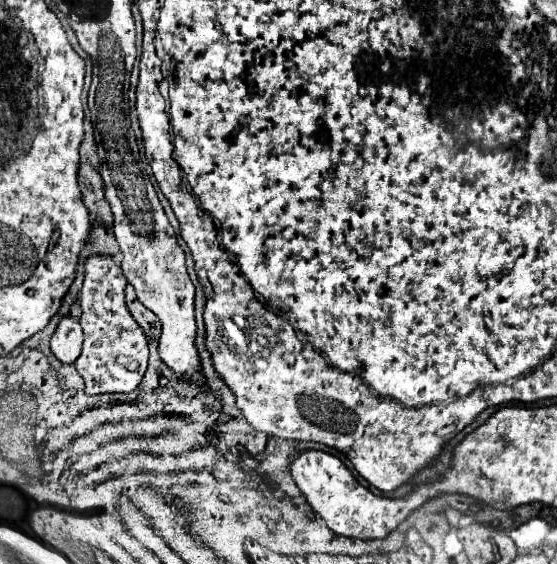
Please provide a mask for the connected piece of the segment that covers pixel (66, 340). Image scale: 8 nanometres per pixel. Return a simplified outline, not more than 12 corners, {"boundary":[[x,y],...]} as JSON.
{"boundary":[[76,318],[60,320],[50,350],[72,364],[82,350],[82,328]]}

